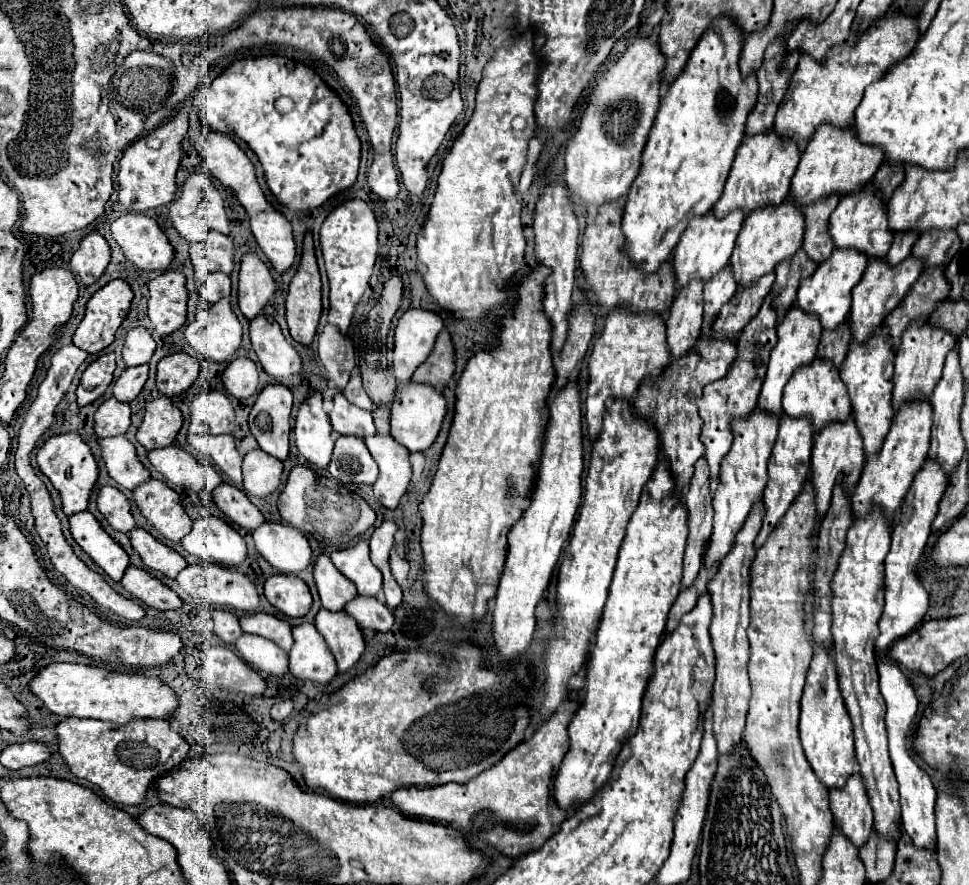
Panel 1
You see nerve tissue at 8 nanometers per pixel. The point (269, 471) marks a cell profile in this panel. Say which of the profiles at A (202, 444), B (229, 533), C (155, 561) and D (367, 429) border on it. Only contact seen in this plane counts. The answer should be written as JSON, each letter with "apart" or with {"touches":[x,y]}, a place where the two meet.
{"A":{"touches":[241,471]},"B":"apart","C":"apart","D":"apart"}

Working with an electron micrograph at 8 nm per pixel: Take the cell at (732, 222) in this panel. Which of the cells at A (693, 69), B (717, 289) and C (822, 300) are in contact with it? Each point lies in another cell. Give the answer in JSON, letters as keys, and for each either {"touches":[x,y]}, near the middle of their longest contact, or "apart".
{"A":{"touches":[684,231]},"B":{"touches":[716,274]},"C":"apart"}

